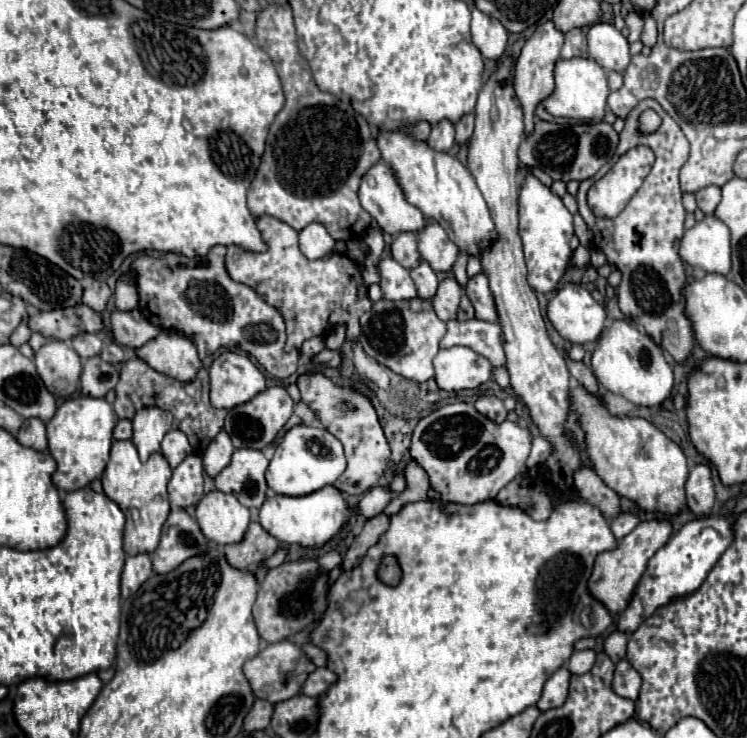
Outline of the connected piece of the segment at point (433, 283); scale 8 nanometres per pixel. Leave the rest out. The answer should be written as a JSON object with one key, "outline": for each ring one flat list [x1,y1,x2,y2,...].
{"outline":[[421,260,421,264,411,270,411,278,417,286,419,298,431,302,431,290,437,290,437,286,439,286,439,280,437,280,437,274,433,272,433,268,425,260]]}

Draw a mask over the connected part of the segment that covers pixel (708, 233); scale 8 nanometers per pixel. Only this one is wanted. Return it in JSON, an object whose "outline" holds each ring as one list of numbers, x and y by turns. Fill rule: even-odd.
{"outline":[[705,216,691,230,685,230,679,248,681,258,707,274,729,274,731,242,729,228,715,216]]}

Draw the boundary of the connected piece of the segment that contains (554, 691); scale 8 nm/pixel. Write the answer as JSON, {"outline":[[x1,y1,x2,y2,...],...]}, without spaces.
{"outline":[[561,666,547,682,545,682,545,688,543,688,543,694,537,702,537,708,541,712,545,710,551,710,551,708,559,708,565,698,567,698,567,688,569,688,569,678,571,678,571,672]]}

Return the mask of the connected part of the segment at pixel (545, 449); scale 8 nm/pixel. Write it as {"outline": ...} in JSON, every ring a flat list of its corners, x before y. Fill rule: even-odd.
{"outline":[[535,436,535,438,533,438,533,444,531,444,531,454,529,454,529,458,527,458,527,466,533,468,533,466,543,464,543,462,547,460,549,452,551,452,549,442,547,442,545,438,541,438,541,436]]}

